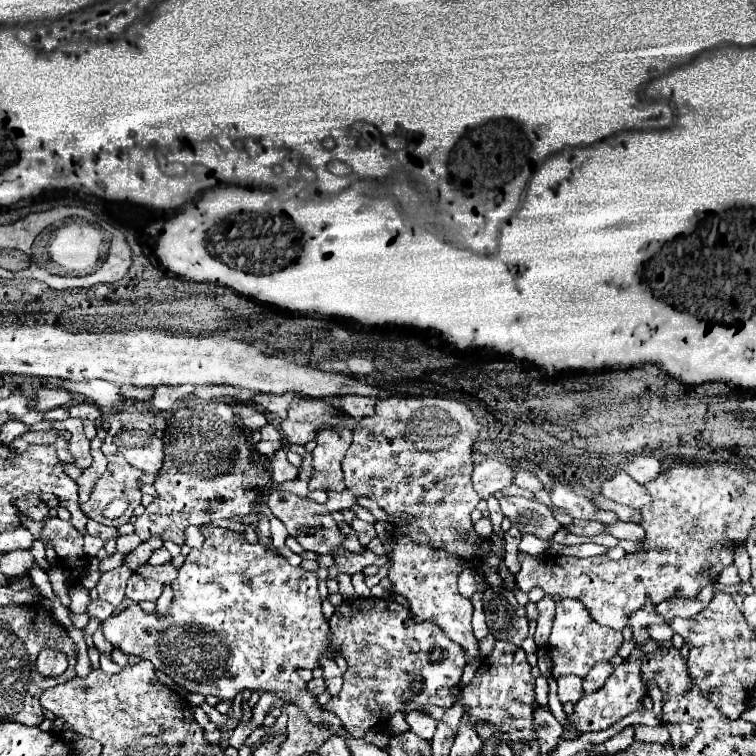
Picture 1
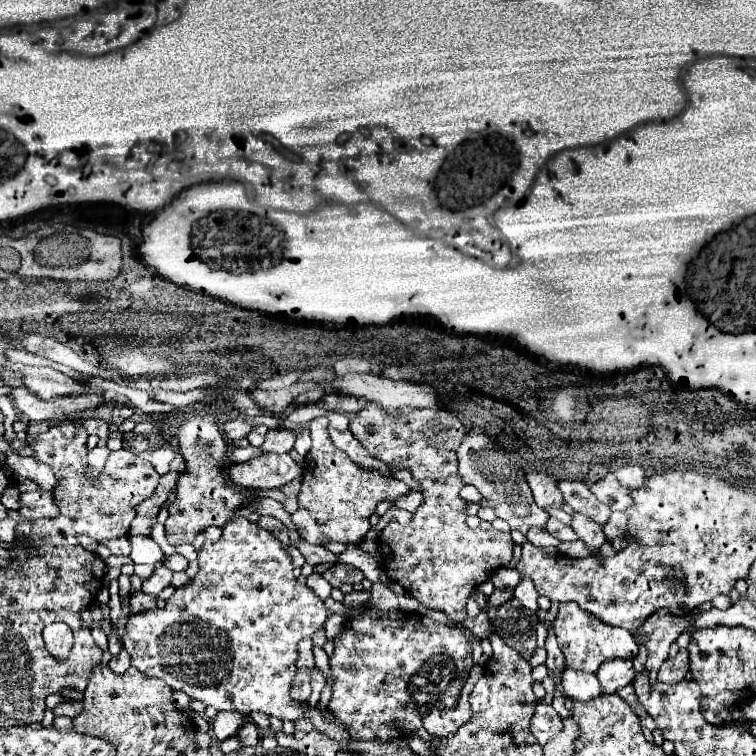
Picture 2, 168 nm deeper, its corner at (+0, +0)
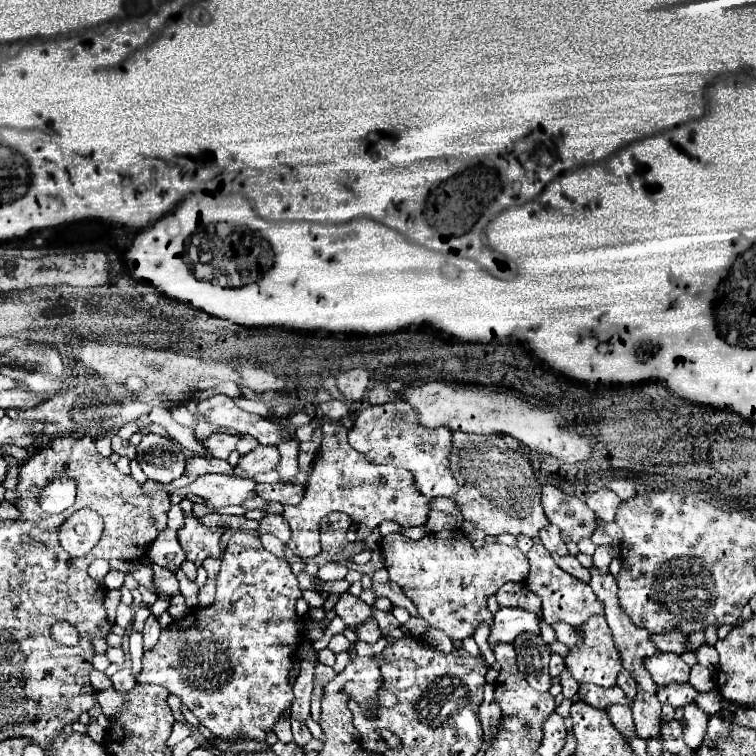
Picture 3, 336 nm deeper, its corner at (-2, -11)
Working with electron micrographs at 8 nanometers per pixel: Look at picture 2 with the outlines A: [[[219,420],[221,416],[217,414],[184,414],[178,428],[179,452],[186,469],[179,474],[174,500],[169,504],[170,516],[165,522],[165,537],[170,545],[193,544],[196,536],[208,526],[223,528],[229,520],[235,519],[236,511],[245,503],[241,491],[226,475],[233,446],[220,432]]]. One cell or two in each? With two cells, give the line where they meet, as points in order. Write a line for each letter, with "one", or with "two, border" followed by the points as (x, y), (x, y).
A: one

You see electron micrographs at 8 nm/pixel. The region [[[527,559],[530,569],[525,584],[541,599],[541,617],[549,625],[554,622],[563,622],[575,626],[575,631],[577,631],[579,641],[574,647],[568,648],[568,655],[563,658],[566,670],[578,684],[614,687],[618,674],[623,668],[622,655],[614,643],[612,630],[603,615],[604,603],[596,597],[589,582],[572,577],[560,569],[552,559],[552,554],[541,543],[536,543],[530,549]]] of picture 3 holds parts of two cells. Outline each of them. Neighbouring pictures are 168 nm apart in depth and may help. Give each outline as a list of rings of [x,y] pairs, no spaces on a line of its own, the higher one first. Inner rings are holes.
[[[536,543],[527,559],[530,564],[529,575],[526,576],[525,584],[532,592],[541,599],[541,617],[549,625],[554,622],[563,622],[571,626],[580,626],[594,615],[604,614],[604,603],[596,597],[589,582],[582,581],[566,573],[558,567],[552,559],[552,554],[541,543]]]
[[[604,615],[589,617],[583,625],[575,626],[579,641],[574,647],[568,648],[568,655],[564,657],[566,670],[573,679],[581,683],[614,687],[618,674],[622,671],[622,655],[614,643],[612,630],[608,626]]]

